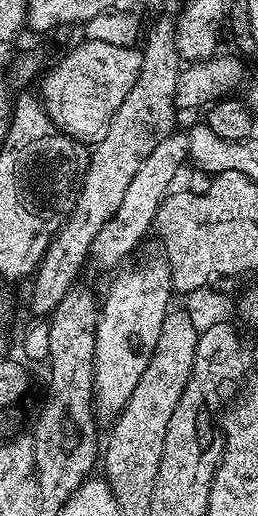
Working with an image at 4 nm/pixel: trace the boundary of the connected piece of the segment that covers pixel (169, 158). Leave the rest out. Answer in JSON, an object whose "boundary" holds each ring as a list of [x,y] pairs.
{"boundary":[[[174,133],[162,137],[151,149],[151,154],[147,156],[147,161],[139,165],[135,177],[131,177],[131,185],[127,185],[127,193],[123,193],[123,205],[115,209],[111,221],[99,229],[95,241],[89,250],[89,259],[97,267],[113,267],[117,269],[122,266],[125,258],[131,251],[135,250],[145,234],[150,234],[157,218],[159,205],[164,201],[165,196],[170,194],[174,186],[173,178],[177,175],[177,170],[181,167],[181,162],[186,162],[189,150],[189,137],[185,133]]]}

